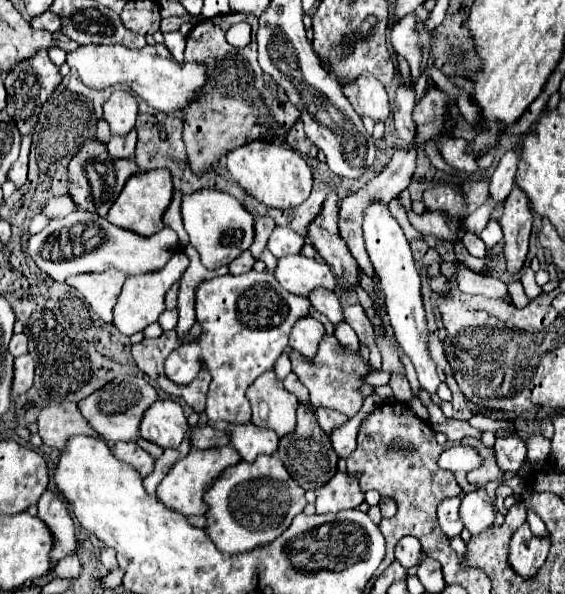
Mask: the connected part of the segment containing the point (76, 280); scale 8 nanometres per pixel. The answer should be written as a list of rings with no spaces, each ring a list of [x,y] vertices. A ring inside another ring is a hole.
[[[102,271],[102,273],[82,273],[70,277],[66,283],[80,291],[90,303],[92,311],[106,323],[112,321],[112,309],[118,301],[126,275],[120,271]]]

